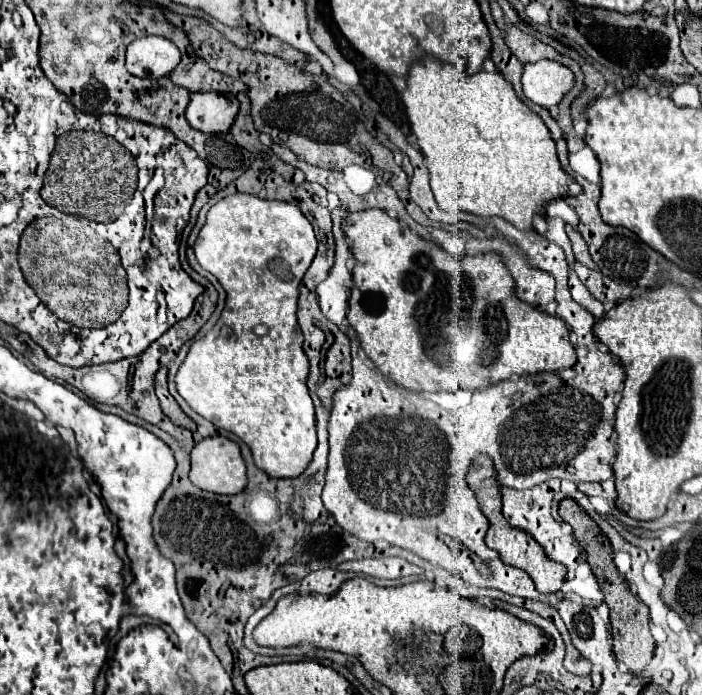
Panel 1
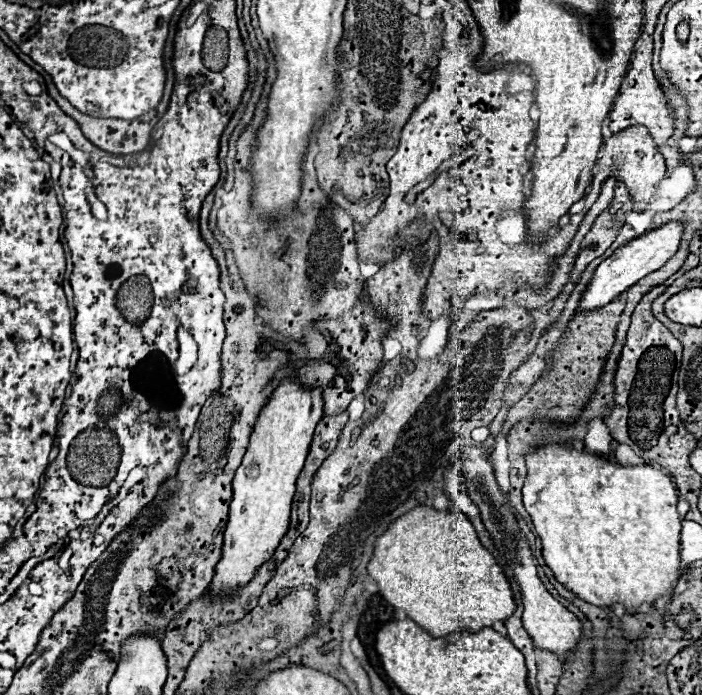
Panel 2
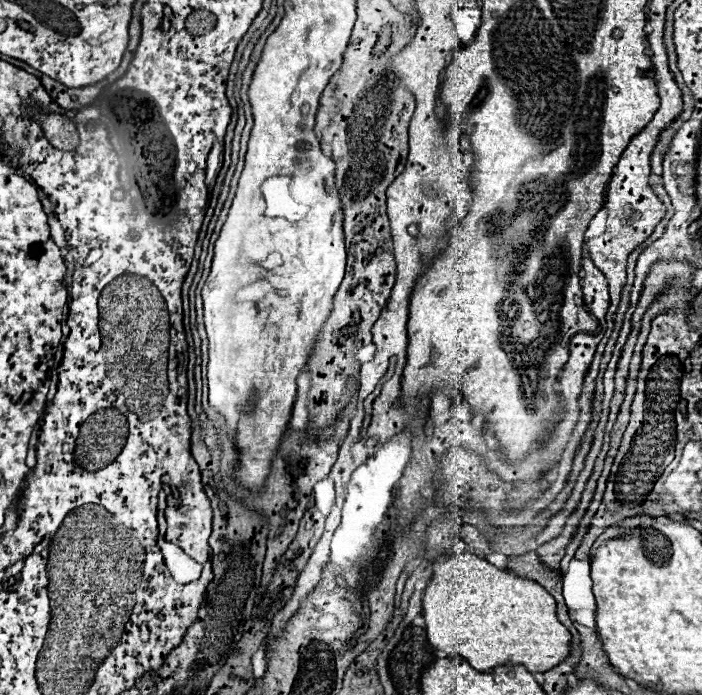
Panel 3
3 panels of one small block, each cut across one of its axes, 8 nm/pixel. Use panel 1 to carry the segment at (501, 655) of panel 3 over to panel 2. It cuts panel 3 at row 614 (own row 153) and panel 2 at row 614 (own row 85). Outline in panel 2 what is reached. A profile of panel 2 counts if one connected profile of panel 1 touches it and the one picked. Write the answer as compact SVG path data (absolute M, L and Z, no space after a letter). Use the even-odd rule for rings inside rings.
M416 506L404 516L390 522L388 530L374 542L372 558L366 566L368 574L376 580L380 596L394 608L406 612L418 626L432 636L448 636L460 628L478 632L480 628L504 622L516 608L510 582L506 580L496 558L480 544L472 522L462 512L442 512L430 506Z

